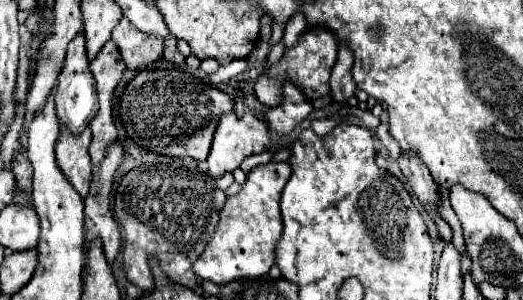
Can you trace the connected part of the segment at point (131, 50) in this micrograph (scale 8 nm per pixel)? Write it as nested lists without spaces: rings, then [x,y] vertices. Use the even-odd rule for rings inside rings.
[[[120,19],[116,29],[112,29],[112,41],[116,43],[126,67],[142,69],[158,61],[164,51],[164,39],[152,37],[150,33],[140,33],[130,21]]]

